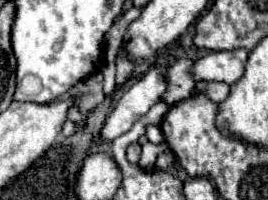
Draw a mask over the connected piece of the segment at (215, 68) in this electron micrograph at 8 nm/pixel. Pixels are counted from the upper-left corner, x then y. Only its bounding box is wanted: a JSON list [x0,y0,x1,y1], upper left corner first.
[191,49,247,85]

